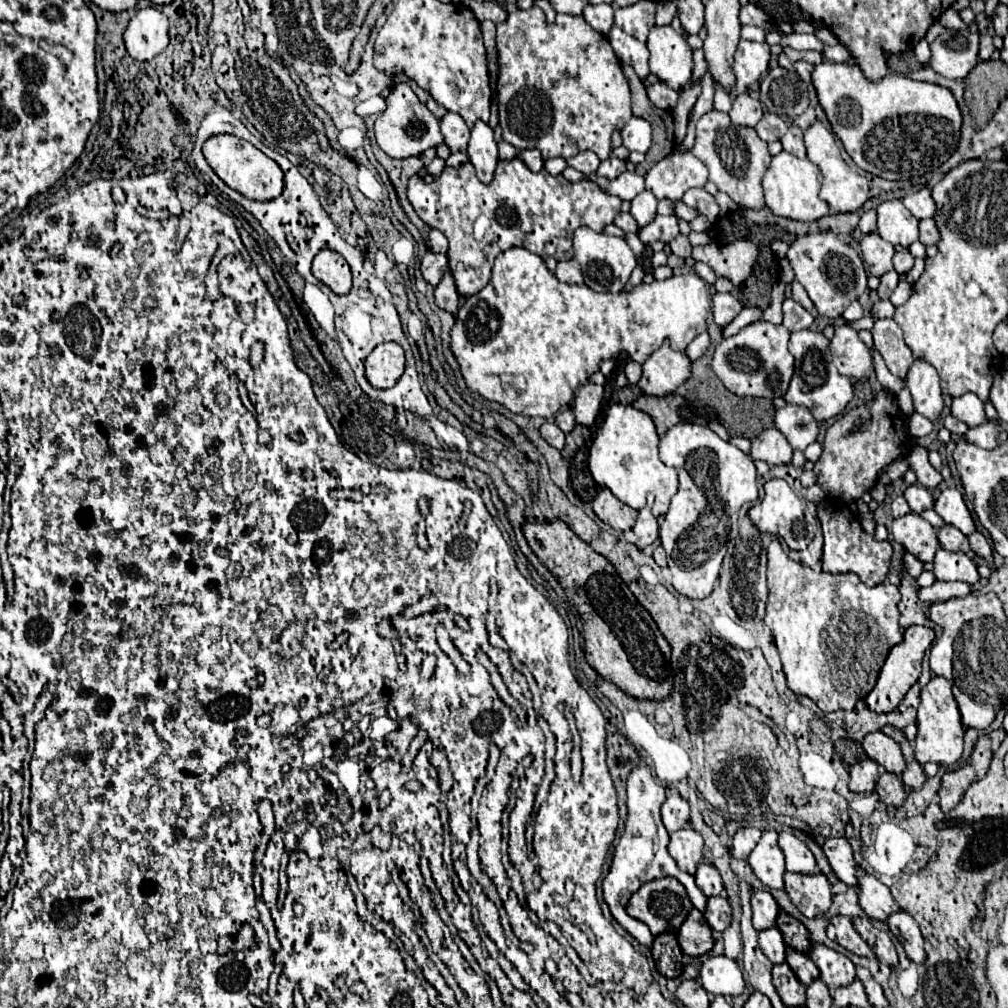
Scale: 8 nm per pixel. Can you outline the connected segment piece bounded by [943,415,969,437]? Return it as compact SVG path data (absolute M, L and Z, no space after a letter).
M947 415L947 417L945 417L945 423L943 423L943 425L945 425L945 429L949 429L951 433L955 433L955 435L959 435L959 437L961 437L961 435L963 435L963 433L969 429L965 423L957 421L953 415Z

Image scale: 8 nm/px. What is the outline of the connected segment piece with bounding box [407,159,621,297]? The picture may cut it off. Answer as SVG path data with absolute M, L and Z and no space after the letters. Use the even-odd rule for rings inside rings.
M519 159L499 161L495 179L489 185L477 179L471 163L445 167L433 181L415 175L409 181L407 197L417 215L449 239L449 269L463 297L471 297L487 285L491 279L491 265L499 253L511 247L523 247L543 259L573 259L573 231L581 225L603 231L621 209L621 199L601 191L593 181L571 183L563 175L549 175L545 169L533 173ZM479 215L491 221L489 233L485 233L481 241L473 237L473 223Z

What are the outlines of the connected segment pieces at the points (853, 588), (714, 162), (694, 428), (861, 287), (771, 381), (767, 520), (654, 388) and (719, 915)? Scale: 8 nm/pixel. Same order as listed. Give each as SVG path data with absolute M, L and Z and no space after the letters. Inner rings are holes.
M777 539L767 549L769 565L767 565L767 615L765 623L771 627L775 635L775 643L781 655L783 671L787 675L787 685L795 695L805 695L817 703L823 713L831 713L837 709L851 711L859 699L865 699L875 687L877 675L891 651L893 645L903 641L903 633L899 627L899 609L897 603L901 599L899 589L891 583L875 585L873 589L863 585L855 573L847 575L831 575L825 571L813 571L811 567L803 567L801 563L789 559ZM843 609L843 619L837 623L835 611Z
M709 111L697 121L697 137L691 153L707 165L709 181L713 181L717 189L727 193L735 203L749 209L765 207L761 179L771 163L771 155L767 143L759 139L755 129L733 125L727 113Z
M679 423L673 429L669 429L659 443L659 455L665 465L671 465L679 471L679 489L671 499L671 509L667 511L659 531L659 537L663 535L661 545L667 551L667 561L673 575L671 583L677 589L677 593L689 599L705 599L711 595L713 585L719 577L721 561L727 553L727 543L737 535L737 513L741 505L757 499L757 471L753 459L747 453L723 441L709 427L697 423Z
M809 233L797 237L785 255L791 263L795 279L805 287L817 311L823 317L837 319L845 311L845 307L859 299L859 295L867 289L867 273L859 253L845 241L841 241L835 233Z
M755 321L741 329L737 335L723 339L715 347L711 369L721 379L721 383L735 395L751 397L783 397L789 381L793 377L793 355L787 349L789 331L783 325L773 325L769 321Z
M771 479L765 483L763 501L755 503L749 509L749 517L761 533L771 533L775 537L785 539L789 549L803 551L807 547L807 539L813 537L809 531L805 537L795 537L791 527L795 519L801 519L805 511L805 503L797 497L797 493L783 479Z
M665 341L643 363L643 375L637 385L645 395L665 397L673 393L689 377L691 377L691 359L681 351L673 351Z
M709 897L705 919L715 931L723 933L731 925L731 905L727 897Z

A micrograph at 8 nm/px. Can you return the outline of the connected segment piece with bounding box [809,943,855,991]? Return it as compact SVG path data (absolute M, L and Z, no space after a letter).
M815 943L809 951L809 957L819 967L821 979L831 991L837 987L847 987L851 985L851 981L855 981L855 965L845 955Z

